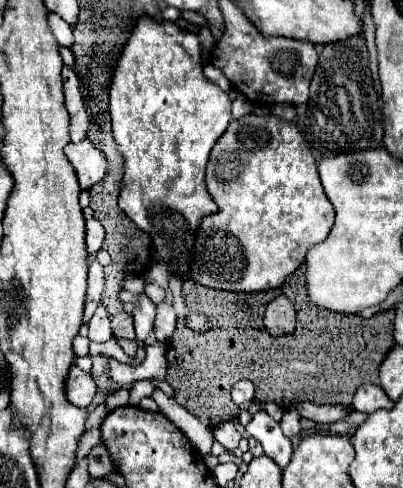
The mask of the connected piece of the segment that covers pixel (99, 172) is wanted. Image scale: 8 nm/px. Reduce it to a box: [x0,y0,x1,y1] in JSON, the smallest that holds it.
[64,139,106,189]

